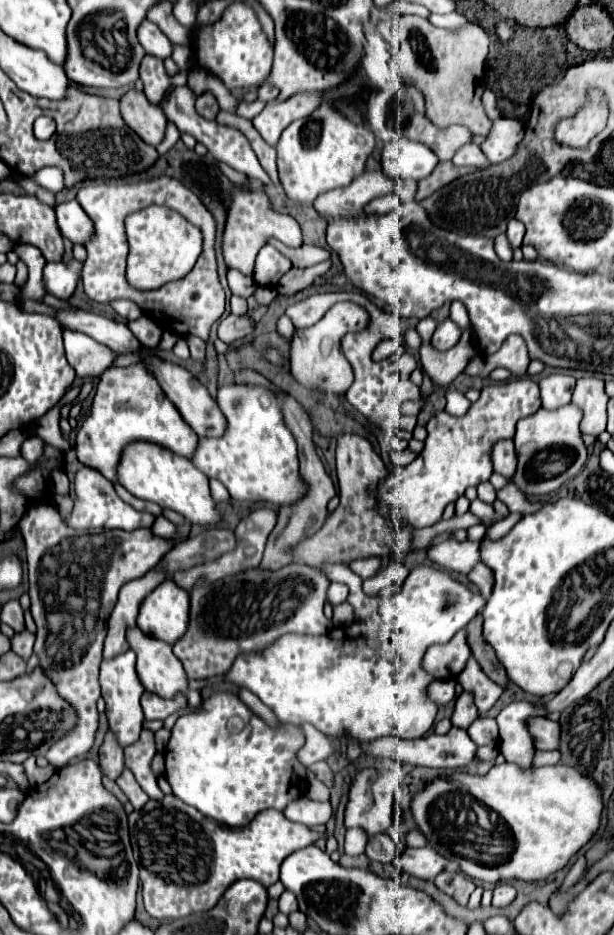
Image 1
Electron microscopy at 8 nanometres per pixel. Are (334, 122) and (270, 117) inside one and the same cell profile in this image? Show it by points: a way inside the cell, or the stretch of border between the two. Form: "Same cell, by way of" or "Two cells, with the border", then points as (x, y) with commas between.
Two cells, with the border (276, 148), (284, 129), (288, 125), (291, 125), (298, 119), (310, 116), (323, 102)

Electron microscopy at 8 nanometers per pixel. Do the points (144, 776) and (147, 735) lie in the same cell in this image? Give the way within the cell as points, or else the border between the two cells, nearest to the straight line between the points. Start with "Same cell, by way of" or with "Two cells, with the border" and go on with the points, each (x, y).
Same cell, by way of (149, 756)

